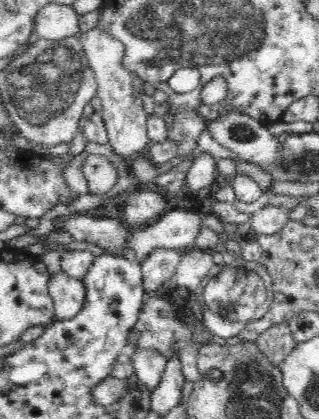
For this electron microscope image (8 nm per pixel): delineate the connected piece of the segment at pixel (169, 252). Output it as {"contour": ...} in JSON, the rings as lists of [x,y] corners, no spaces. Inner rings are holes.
{"contour":[[[159,248],[147,255],[141,262],[144,292],[161,288],[163,282],[167,282],[175,274],[181,253],[180,250]]]}

